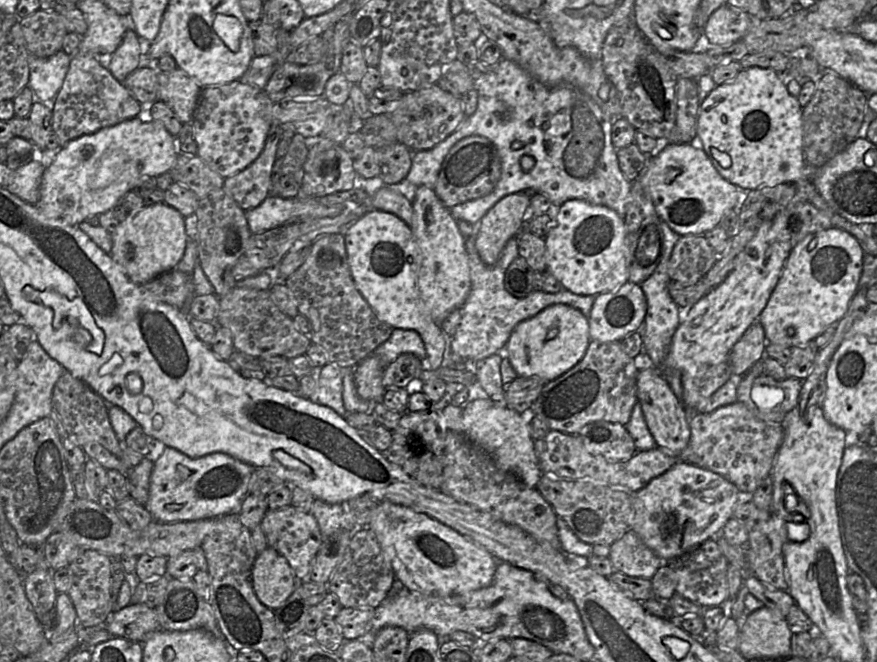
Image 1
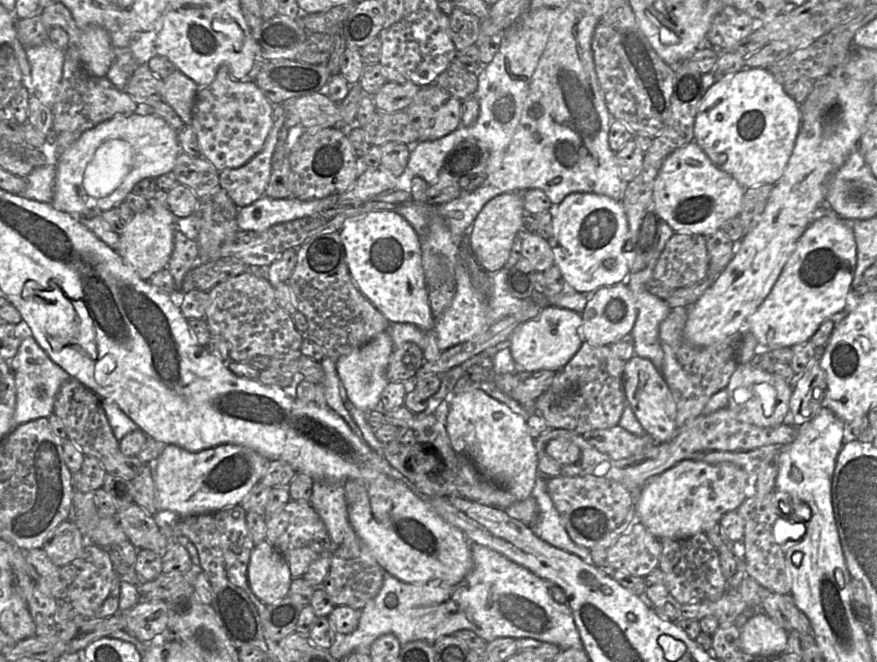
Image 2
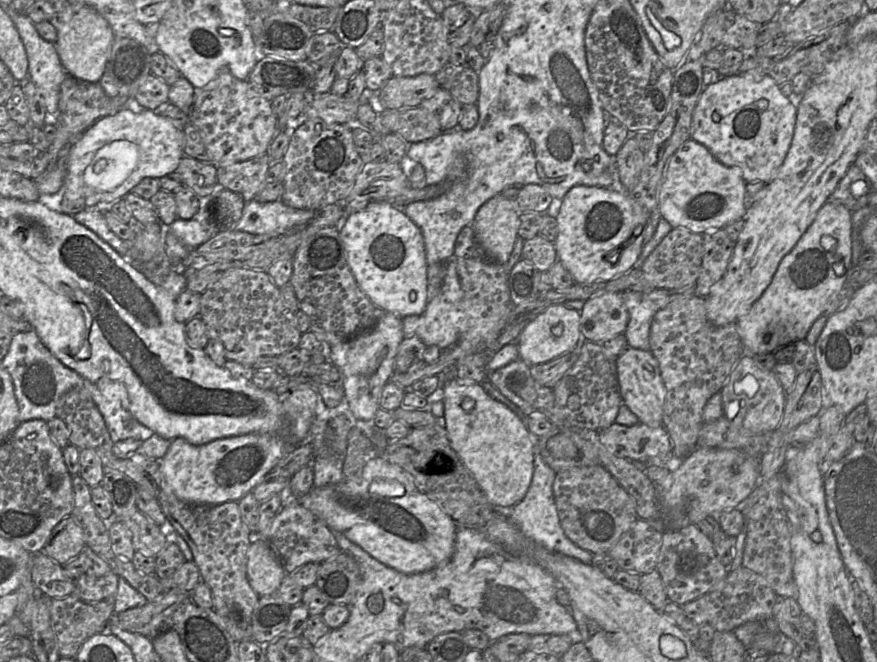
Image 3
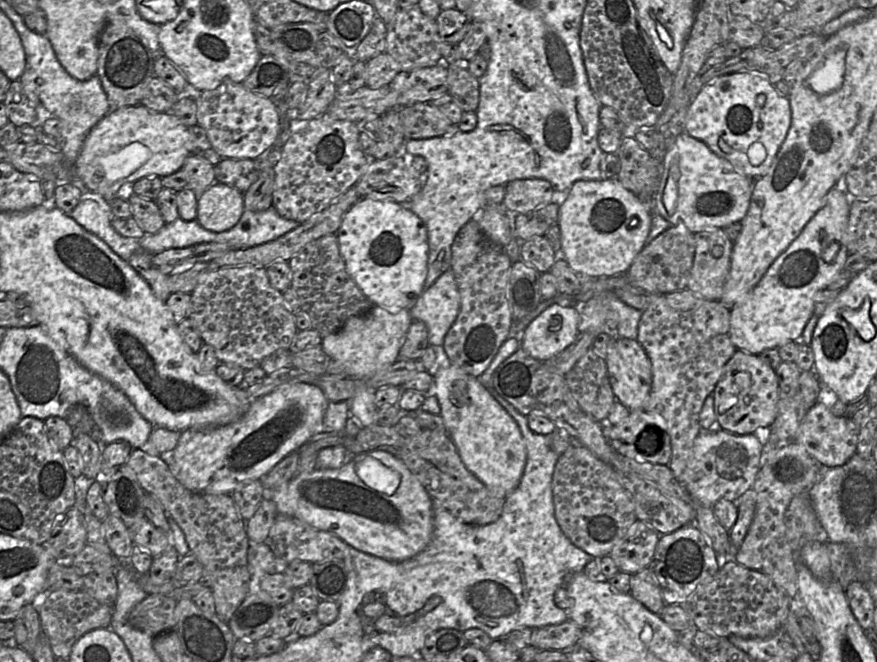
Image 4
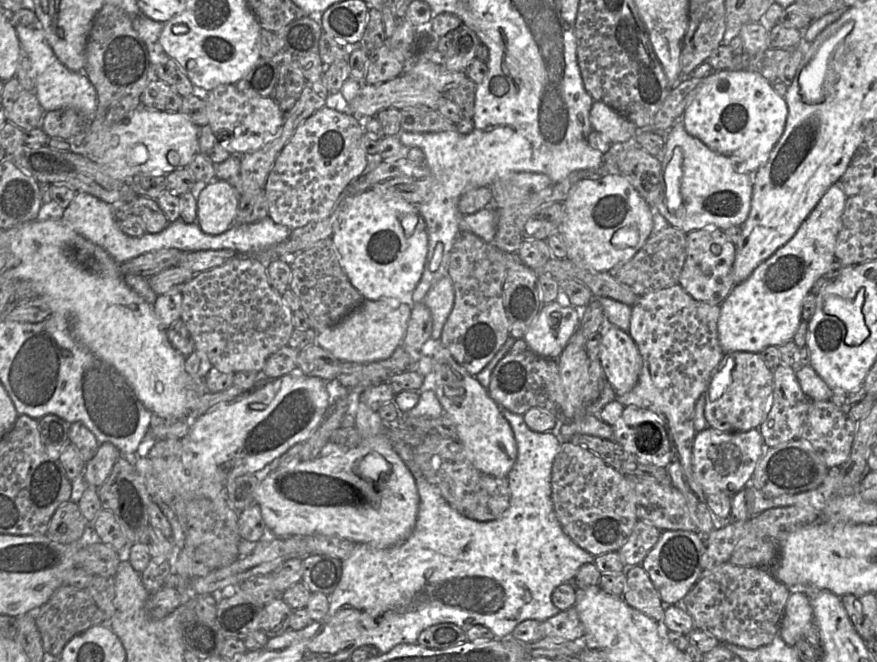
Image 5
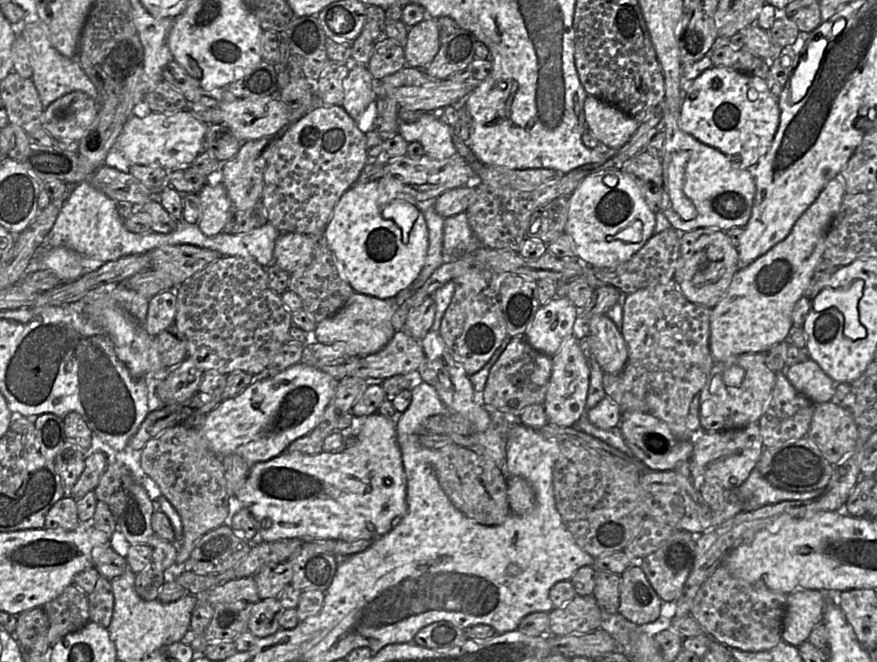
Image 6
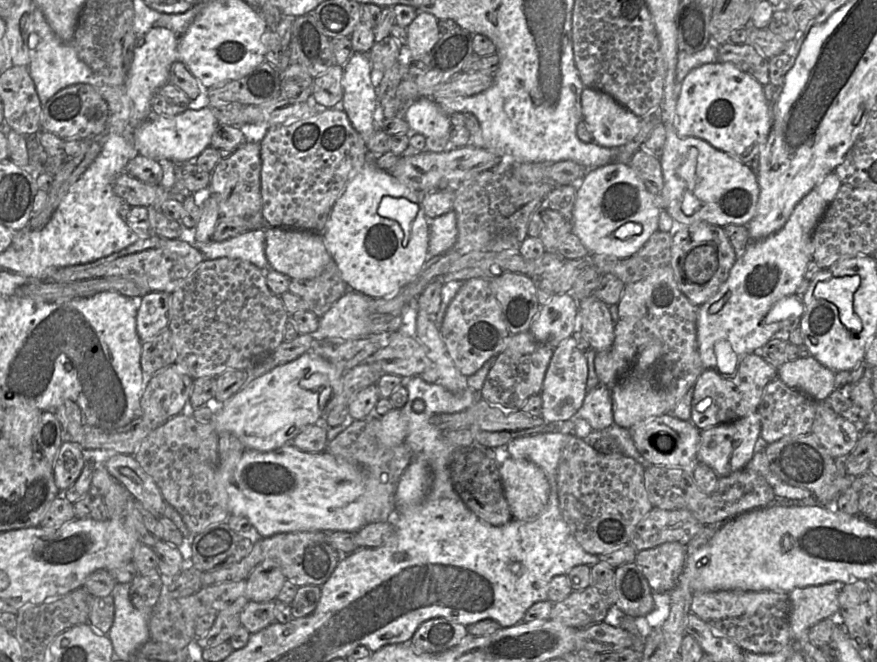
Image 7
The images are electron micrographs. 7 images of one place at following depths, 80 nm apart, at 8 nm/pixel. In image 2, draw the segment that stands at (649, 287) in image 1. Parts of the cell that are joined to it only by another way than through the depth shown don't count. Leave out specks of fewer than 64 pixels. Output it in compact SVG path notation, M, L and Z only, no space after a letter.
M662 220L660 239L653 253L653 258L650 260L644 270L633 274L630 273L627 278L627 285L634 296L635 304L637 307L636 321L630 333L634 338L635 354L640 357L649 359L661 373L664 353L659 339L659 327L661 322L669 315L672 309L667 305L665 300L648 292L646 284L653 278L653 271L656 265L656 260L663 251L667 241L673 236L674 233L675 231L670 227L670 225Z

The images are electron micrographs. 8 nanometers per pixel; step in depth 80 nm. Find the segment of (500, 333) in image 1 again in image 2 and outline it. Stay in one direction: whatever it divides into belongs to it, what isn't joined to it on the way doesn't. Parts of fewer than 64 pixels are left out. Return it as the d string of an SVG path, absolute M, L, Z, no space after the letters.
M516 237L504 267L498 271L490 273L493 289L491 296L488 299L485 299L473 288L467 266L465 265L464 260L458 257L454 268L455 294L450 306L440 315L440 317L435 318L435 324L432 329L438 348L442 352L452 346L466 342L476 335L484 333L490 326L498 322L500 319L517 312L522 312L521 323L535 318L546 306L566 308L575 311L578 314L583 312L591 294L582 294L572 289L568 289L568 287L565 291L562 291L559 294L549 294L547 299L517 299L511 295L507 288L506 275L509 269L522 257L521 242L522 239Z

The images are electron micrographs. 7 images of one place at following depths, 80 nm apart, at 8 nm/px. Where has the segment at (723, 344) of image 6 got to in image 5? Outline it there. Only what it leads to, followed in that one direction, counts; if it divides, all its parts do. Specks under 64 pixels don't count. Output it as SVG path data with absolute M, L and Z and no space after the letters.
M833 184L825 192L816 207L803 221L795 235L771 257L762 262L744 282L737 284L720 305L718 320L719 344L725 354L732 352L761 353L769 346L780 347L793 341L801 323L801 309L804 298L815 282L829 271L835 261L837 236L847 196L839 184Z

